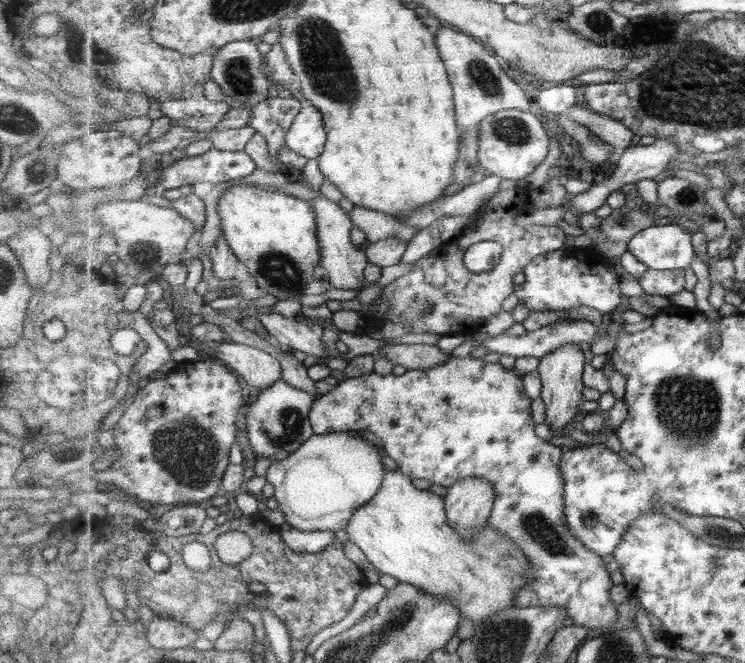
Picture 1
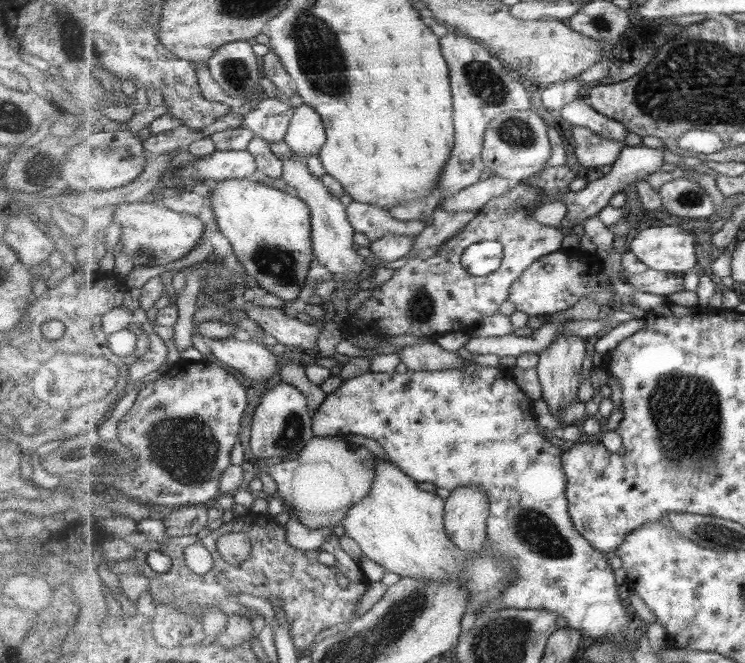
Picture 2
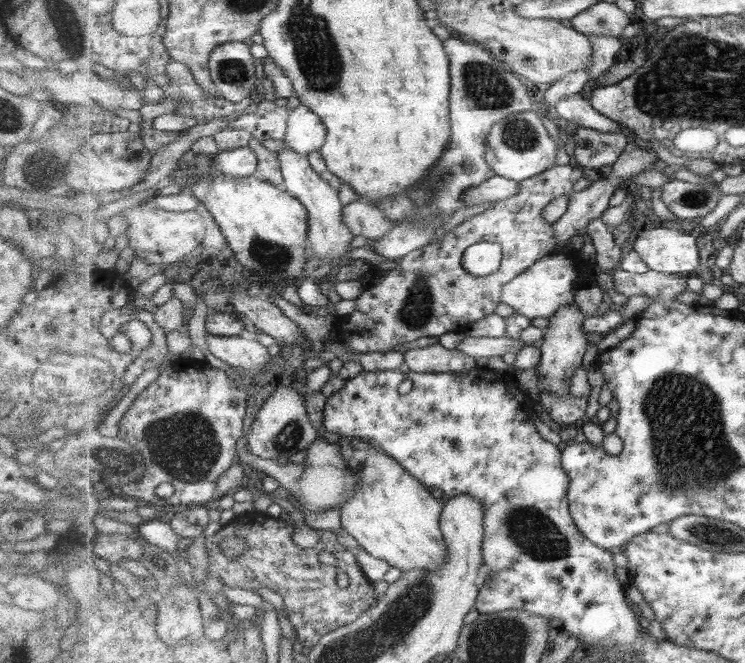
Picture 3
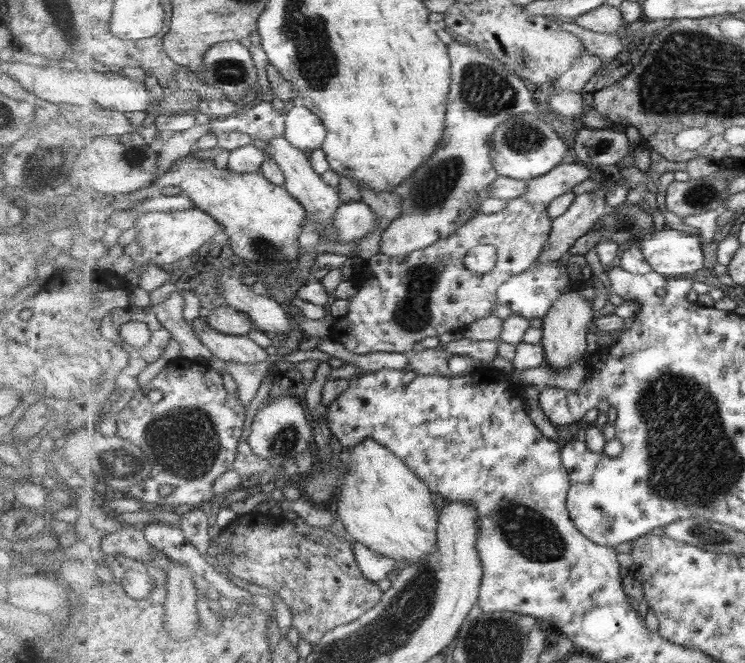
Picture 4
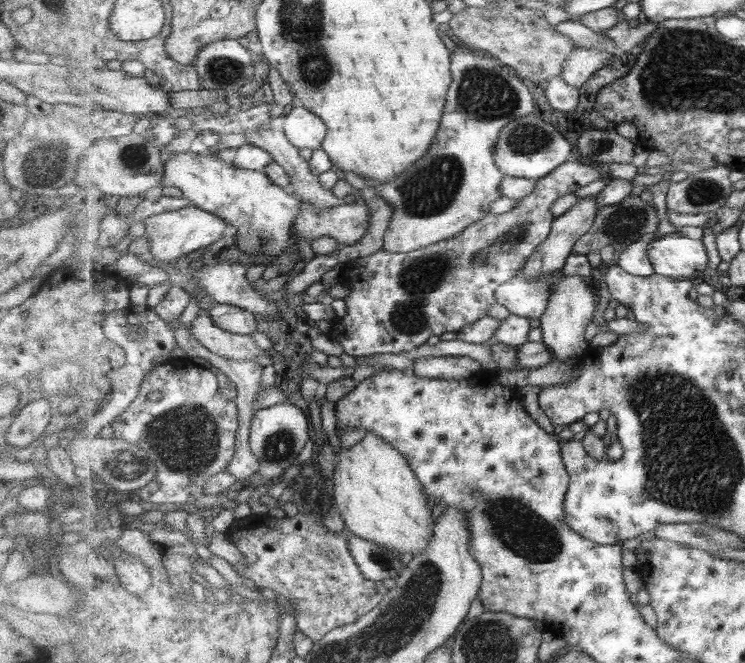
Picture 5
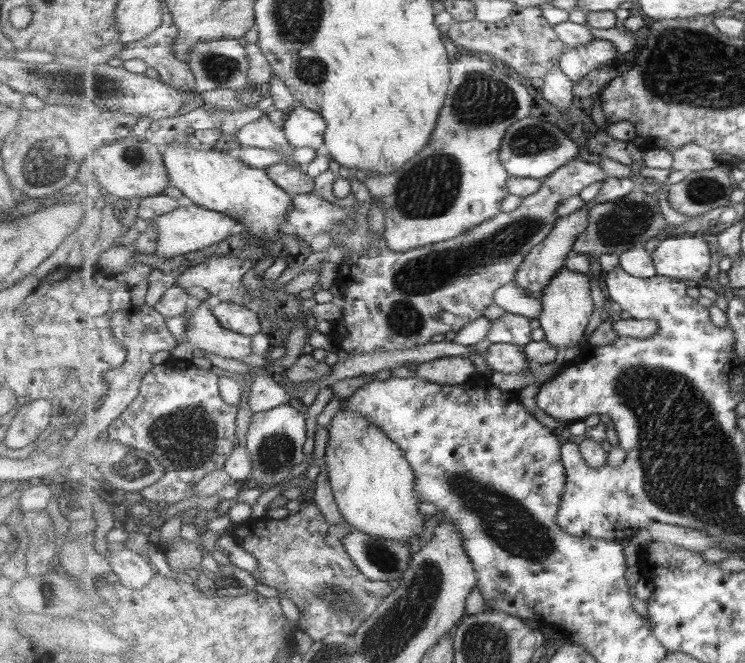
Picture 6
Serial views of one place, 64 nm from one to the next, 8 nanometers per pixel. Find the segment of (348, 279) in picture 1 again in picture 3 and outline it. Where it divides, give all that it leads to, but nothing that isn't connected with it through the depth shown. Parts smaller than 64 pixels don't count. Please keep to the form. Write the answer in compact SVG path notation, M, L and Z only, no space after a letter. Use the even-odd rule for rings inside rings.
M285 143L285 148L275 152L279 162L281 162L284 183L282 187L289 192L289 195L300 199L307 208L309 214L309 233L308 239L314 254L321 260L330 260L333 264L334 271L338 270L335 264L340 267L349 258L349 244L353 240L353 232L349 230L349 226L343 222L343 202L339 200L339 192L327 183L322 174L317 174L306 155L301 155L291 149Z

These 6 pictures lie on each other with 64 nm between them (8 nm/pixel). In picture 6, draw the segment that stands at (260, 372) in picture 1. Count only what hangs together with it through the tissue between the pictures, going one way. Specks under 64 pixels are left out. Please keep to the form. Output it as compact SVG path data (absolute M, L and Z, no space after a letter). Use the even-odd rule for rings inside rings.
M206 300L204 302L193 302L192 306L187 310L187 314L189 315L185 330L187 339L185 344L177 345L172 350L172 358L192 360L198 349L238 361L243 361L248 356L254 355L253 338L221 326L219 319L213 314Z

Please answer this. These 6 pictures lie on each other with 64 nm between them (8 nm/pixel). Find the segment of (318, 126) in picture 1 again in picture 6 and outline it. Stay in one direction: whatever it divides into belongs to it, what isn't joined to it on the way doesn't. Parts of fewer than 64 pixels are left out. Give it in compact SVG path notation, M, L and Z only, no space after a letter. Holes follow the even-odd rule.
M296 99L291 107L290 115L280 123L291 145L295 148L322 150L328 122L317 111L309 110Z

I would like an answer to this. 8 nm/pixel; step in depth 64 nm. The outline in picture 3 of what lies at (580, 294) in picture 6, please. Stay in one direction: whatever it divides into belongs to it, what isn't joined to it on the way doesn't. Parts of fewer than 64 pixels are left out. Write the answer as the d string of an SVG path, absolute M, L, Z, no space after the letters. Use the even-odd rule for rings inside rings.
M573 303L560 308L551 316L550 323L545 329L543 342L539 346L542 357L537 367L541 378L546 382L544 386L546 390L544 391L548 390L554 396L569 396L572 394L568 382L583 364L583 358L585 358L585 352L587 352L587 334L582 329L584 327L582 324L586 318L579 310L579 306Z

